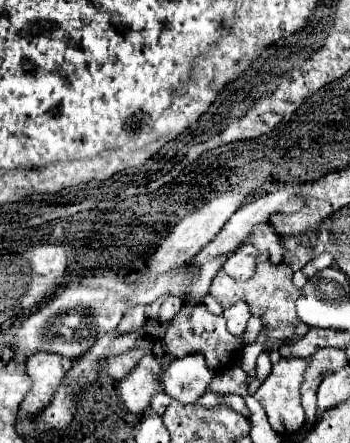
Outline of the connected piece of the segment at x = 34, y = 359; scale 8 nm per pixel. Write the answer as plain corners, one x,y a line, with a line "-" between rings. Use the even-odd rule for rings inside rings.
37,351
27,357
27,373
31,377
31,389
27,391
21,409
25,413
41,413
53,399
63,377
71,369
71,361
57,353

